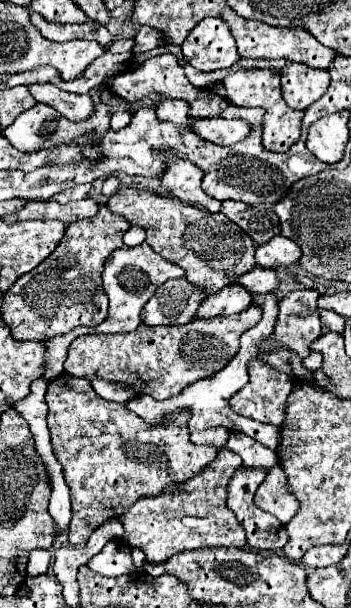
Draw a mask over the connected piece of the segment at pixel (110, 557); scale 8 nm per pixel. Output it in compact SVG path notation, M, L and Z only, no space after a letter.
M108 542L99 554L95 554L87 568L101 576L121 576L135 572L135 564L131 560L131 548L125 542Z

